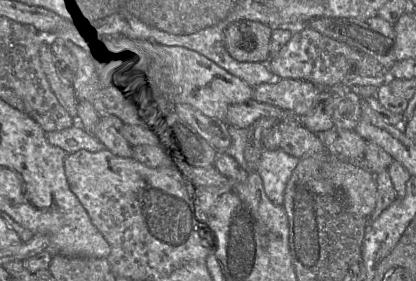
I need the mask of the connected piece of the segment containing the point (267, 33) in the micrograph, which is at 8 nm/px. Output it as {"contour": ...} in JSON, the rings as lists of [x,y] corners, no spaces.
{"contour":[[[241,20],[224,31],[224,46],[238,62],[265,63],[270,59],[272,28],[261,22]]]}

